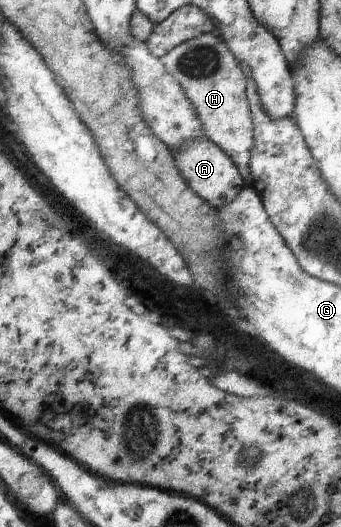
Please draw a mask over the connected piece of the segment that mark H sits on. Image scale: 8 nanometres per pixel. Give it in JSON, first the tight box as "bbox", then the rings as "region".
{"bbox":[160,33,254,186],"region":[[[206,33],[174,47],[160,59],[192,103],[205,138],[217,144],[230,157],[244,184],[252,186],[249,162],[254,139],[253,120],[245,91],[247,78],[227,44],[219,34]]]}

